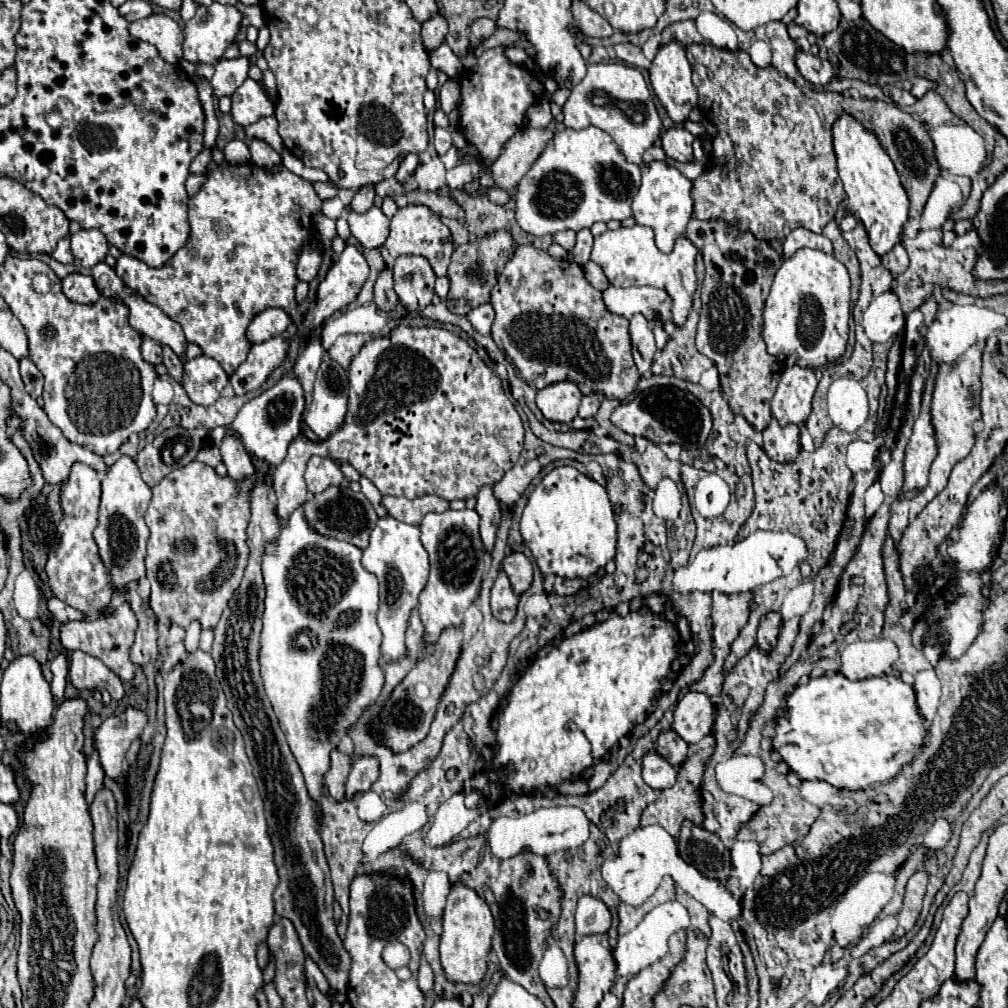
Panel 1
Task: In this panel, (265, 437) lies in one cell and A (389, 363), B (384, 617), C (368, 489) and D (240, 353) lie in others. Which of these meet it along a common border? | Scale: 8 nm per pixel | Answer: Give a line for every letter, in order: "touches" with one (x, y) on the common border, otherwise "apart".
A: touches (286, 453)
B: apart
C: apart
D: apart

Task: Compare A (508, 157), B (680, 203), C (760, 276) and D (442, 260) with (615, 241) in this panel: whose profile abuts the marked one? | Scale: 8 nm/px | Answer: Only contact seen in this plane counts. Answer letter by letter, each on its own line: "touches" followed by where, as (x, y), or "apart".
A: apart
B: touches (655, 241)
C: touches (692, 243)
D: apart

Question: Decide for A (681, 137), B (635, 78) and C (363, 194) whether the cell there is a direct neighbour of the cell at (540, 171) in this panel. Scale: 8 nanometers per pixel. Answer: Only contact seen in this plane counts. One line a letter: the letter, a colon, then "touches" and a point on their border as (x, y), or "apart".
A: apart
B: touches (611, 140)
C: apart

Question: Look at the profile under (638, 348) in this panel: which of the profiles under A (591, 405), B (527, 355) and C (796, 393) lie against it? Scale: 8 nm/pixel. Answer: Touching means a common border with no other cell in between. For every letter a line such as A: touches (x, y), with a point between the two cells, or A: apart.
A: apart
B: touches (631, 349)
C: apart

